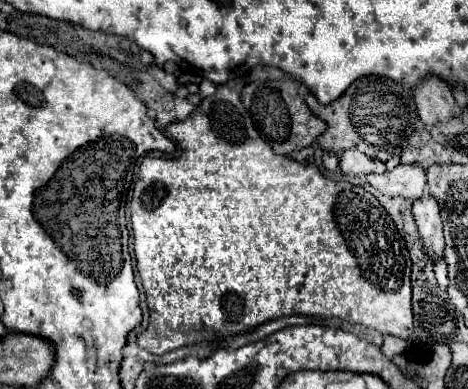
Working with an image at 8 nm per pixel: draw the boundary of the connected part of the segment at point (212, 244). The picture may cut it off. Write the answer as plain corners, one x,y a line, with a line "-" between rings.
233,79
225,85
219,85
215,95
211,97
205,97
197,107
195,111
185,119
185,121
175,121
171,125
167,125
167,135
175,141
177,145
177,153
181,149
179,155
175,157
145,157
143,163
141,163
141,169
139,169
139,179
143,183
137,183
135,189
133,189
133,199
131,199
131,227
133,227
133,245
135,245
135,257
137,257
137,269
139,269
139,277
141,277
141,283
143,283
143,289
145,289
145,297
147,297
147,305
149,305
149,325
145,331
137,333
137,345
147,349
149,353
153,355
163,355
167,351
173,351
173,349
179,349
179,347
185,347
185,345
193,345
193,343
199,343
203,339
211,339
215,335
231,335
231,333
243,333
243,331
249,331
265,321
271,321
271,319
277,319
277,317
283,317
283,315
317,315
317,317
339,317
339,319
345,319
345,321
351,321
351,323
361,323
365,327
371,327
371,329
377,329
379,333
383,335
395,335
395,337
409,337
413,333
413,311
411,311
411,259
409,259
409,253
405,249
405,241
401,239
401,235
397,233
397,227
393,223
393,219
387,215
387,211
381,207
381,203
369,193
365,191
363,187
359,185
351,185
351,183
345,183
345,181
339,181
335,183
333,179
325,177
319,173
319,169
315,167
309,167
309,165
301,165
289,157
283,157
283,155
275,155
267,143
259,137
259,133
255,131
253,127
253,121
249,117
249,113
245,111
243,103
241,103
241,89
243,89
245,81
243,79

